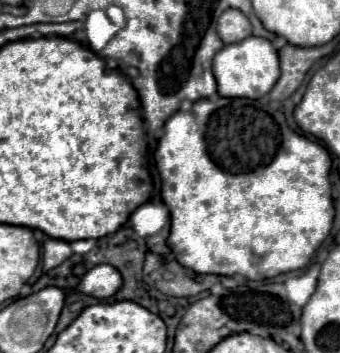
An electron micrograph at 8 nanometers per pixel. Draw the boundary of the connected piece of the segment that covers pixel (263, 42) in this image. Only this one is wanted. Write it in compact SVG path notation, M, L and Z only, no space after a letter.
M249 36L237 44L225 44L213 58L217 90L225 98L261 98L279 78L279 56L267 38Z

